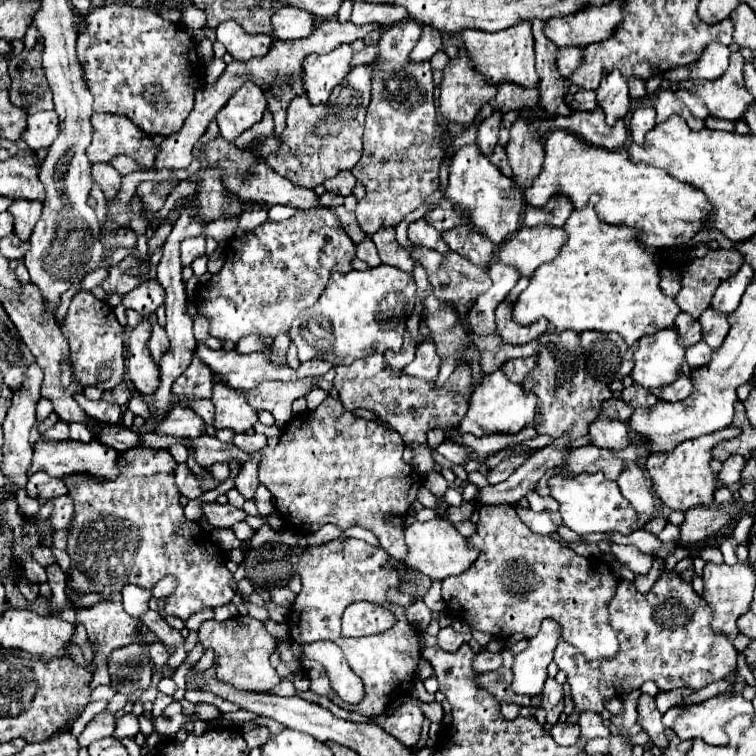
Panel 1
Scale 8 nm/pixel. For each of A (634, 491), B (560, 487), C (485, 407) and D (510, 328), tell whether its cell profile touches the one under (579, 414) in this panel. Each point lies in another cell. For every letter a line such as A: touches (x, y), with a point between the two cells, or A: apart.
A: apart
B: apart
C: touches (534, 396)
D: touches (543, 333)

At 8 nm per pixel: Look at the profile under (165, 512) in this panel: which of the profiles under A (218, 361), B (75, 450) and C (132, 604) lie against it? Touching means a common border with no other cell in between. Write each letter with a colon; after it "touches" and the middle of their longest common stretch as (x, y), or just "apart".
A: apart
B: touches (98, 477)
C: touches (136, 585)

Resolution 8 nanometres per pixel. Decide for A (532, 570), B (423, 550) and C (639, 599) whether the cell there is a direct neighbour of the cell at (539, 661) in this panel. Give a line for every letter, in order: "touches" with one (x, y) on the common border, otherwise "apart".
A: touches (550, 620)
B: apart
C: touches (553, 650)

